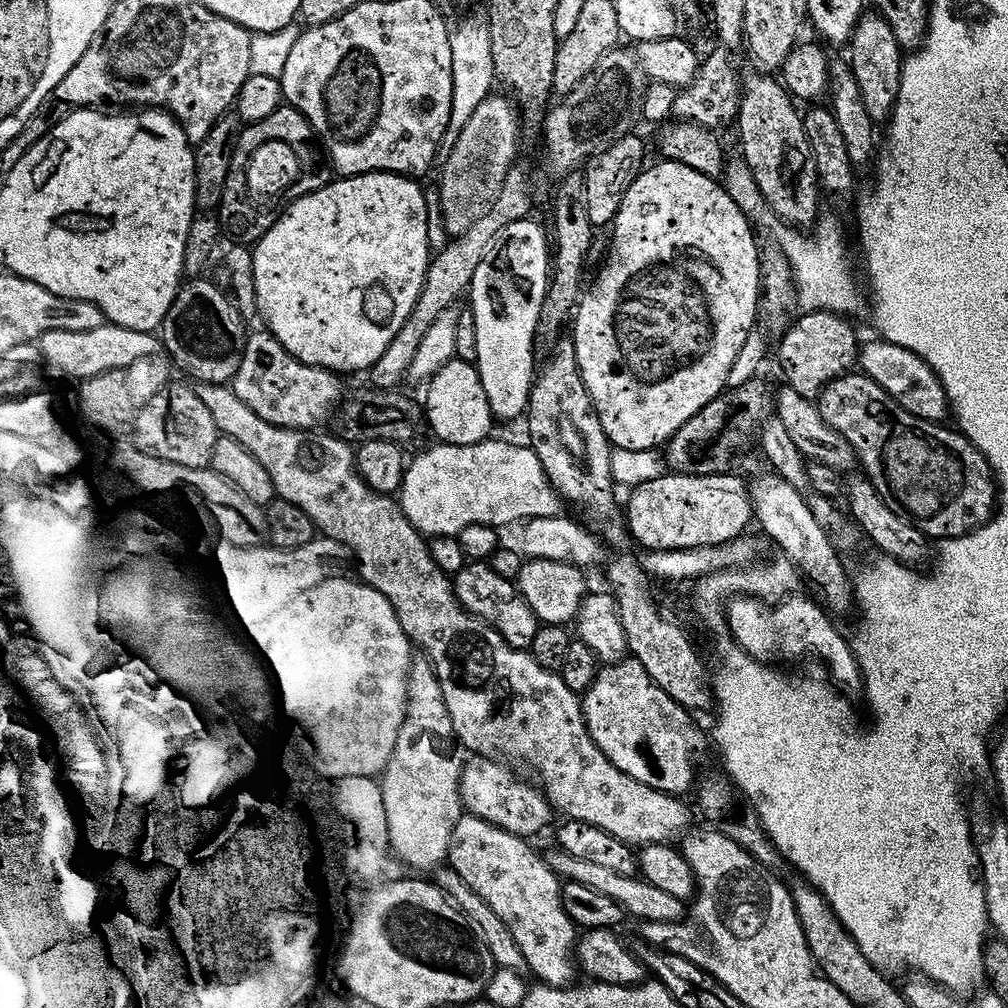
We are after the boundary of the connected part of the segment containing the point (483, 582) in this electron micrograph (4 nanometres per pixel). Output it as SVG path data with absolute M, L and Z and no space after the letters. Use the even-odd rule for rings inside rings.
M468 562L454 576L456 596L468 612L474 613L479 620L485 620L499 630L507 640L515 643L517 648L531 649L534 634L538 634L540 621L521 594L515 579L498 574L488 562Z

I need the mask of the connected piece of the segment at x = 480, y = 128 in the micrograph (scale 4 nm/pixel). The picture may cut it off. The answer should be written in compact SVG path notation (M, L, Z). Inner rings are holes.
M489 94L472 112L468 122L453 139L453 146L440 174L440 212L447 235L460 236L493 204L502 181L515 165L520 144L522 116L507 96Z

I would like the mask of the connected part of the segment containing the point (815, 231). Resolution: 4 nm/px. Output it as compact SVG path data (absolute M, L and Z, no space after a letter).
M834 217L817 219L811 229L812 238L804 241L797 229L781 227L775 247L787 258L792 267L792 283L796 285L796 303L804 312L823 310L852 314L860 304L856 293L856 280L852 277L852 264L848 261L848 248L844 245L844 232Z

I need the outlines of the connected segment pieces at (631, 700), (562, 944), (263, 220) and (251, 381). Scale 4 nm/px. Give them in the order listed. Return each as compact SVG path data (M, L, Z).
M626 656L617 664L604 664L597 671L594 682L582 694L582 703L588 733L618 770L630 774L630 778L659 792L684 794L688 787L688 791L693 787L697 779L696 755L703 750L706 738L690 721L691 713L674 702L657 683L653 682L640 661Z
M464 814L454 826L447 863L462 878L462 882L466 882L466 886L470 886L470 890L474 890L474 894L485 900L490 910L494 910L494 914L498 914L498 918L502 918L502 922L510 926L510 934L514 934L514 942L518 942L518 950L522 950L527 971L532 971L537 981L553 984L555 988L567 988L577 979L575 976L578 976L574 959L578 927L563 908L561 877L552 871L547 859L539 856L528 844L531 843L523 836L502 830L496 824L477 816Z
M281 102L278 110L273 110L268 117L261 118L259 122L250 122L241 127L218 207L218 219L223 235L227 239L229 236L229 241L237 244L245 246L255 245L257 240L264 237L266 230L272 228L273 213L268 213L267 207L258 206L255 200L252 200L251 194L247 190L247 166L250 165L250 158L253 157L254 150L258 146L264 142L270 142L271 139L287 140L289 144L303 150L303 148L310 147L312 143L315 145L318 137L308 119L294 105L287 102Z
M252 330L244 347L242 366L238 366L238 374L230 386L234 394L238 394L238 398L258 414L258 418L266 418L266 422L283 428L316 430L333 419L345 395L340 380L341 377L328 368L304 364L291 356L271 332Z

